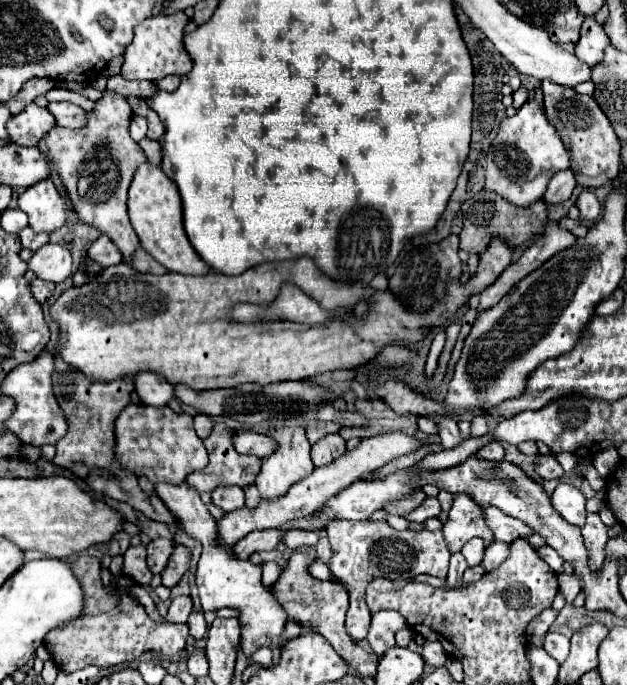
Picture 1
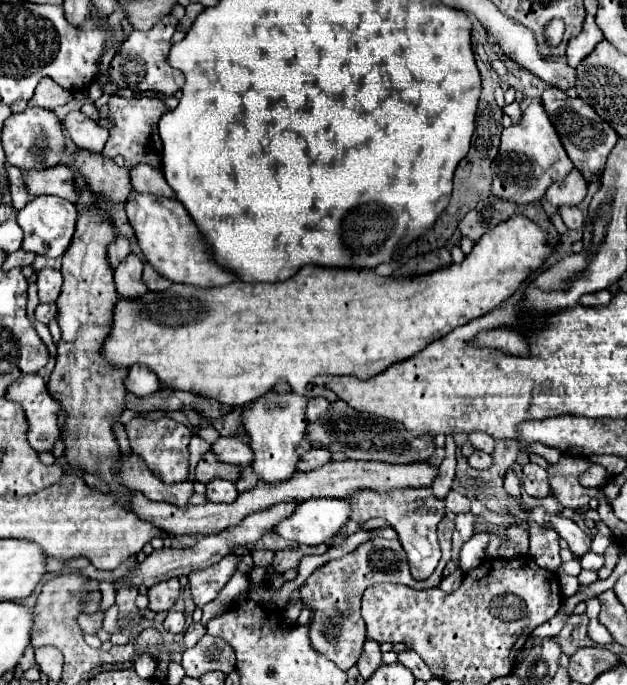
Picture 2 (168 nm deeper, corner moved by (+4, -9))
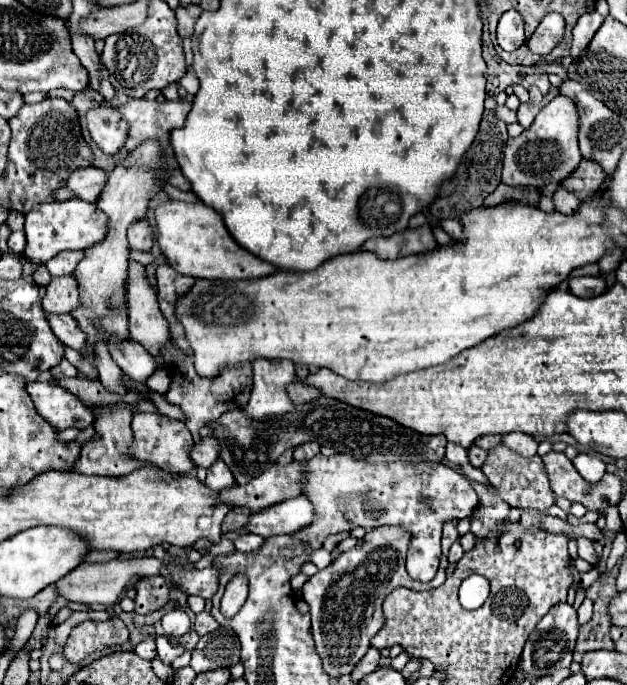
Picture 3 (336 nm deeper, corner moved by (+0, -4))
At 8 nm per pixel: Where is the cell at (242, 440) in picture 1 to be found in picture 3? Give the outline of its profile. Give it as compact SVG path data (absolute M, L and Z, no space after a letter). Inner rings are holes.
M204 438L200 444L192 448L192 462L202 468L210 468L220 458L220 442L218 438Z

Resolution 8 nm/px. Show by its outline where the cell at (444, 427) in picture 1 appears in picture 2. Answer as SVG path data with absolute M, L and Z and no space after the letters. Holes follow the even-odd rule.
M470 433L470 435L468 435L468 441L470 441L476 449L480 449L480 451L484 451L484 453L494 453L496 441L494 441L492 437L488 437L486 433Z

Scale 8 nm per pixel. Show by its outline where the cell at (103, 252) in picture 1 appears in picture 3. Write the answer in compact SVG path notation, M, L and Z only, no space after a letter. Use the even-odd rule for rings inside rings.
M140 220L128 228L128 250L148 252L152 248L152 228L146 220Z

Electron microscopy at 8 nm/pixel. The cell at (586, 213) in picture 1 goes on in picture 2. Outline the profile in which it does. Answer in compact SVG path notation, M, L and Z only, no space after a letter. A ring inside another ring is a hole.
M564 205L564 207L558 209L558 213L562 215L562 221L564 221L564 225L566 225L568 229L582 229L582 225L584 225L584 215L582 215L582 211L580 211L578 207L568 207L568 205Z

